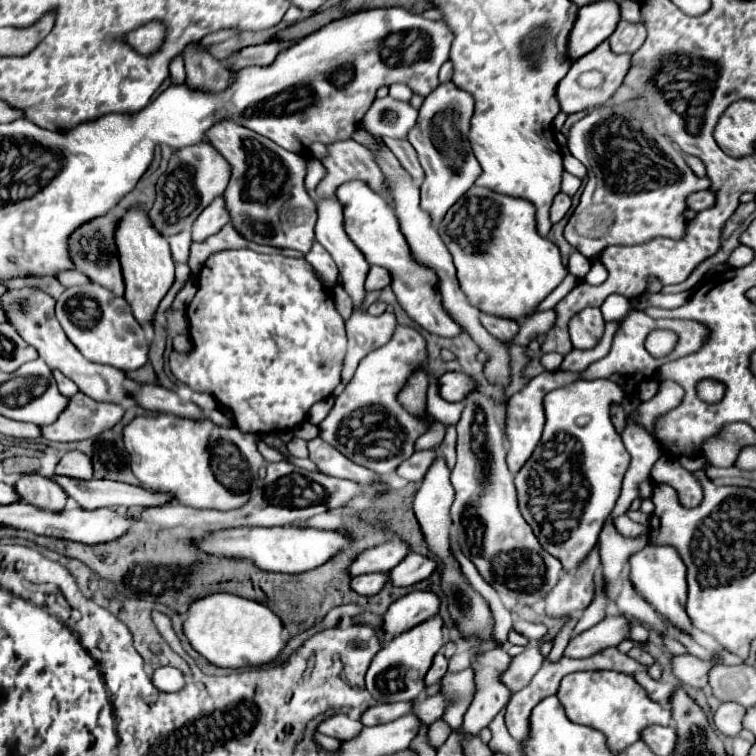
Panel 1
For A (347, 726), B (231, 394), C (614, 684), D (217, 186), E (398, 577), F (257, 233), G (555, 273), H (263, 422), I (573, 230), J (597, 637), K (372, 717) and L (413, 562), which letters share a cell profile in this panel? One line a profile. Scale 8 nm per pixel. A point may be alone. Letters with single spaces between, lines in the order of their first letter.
A
B H
C
D
E L
F
G
I
J
K

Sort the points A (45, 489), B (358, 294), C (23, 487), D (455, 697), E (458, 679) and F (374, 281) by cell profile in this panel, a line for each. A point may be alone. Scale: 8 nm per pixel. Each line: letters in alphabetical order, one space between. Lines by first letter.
A C
B
D E
F

